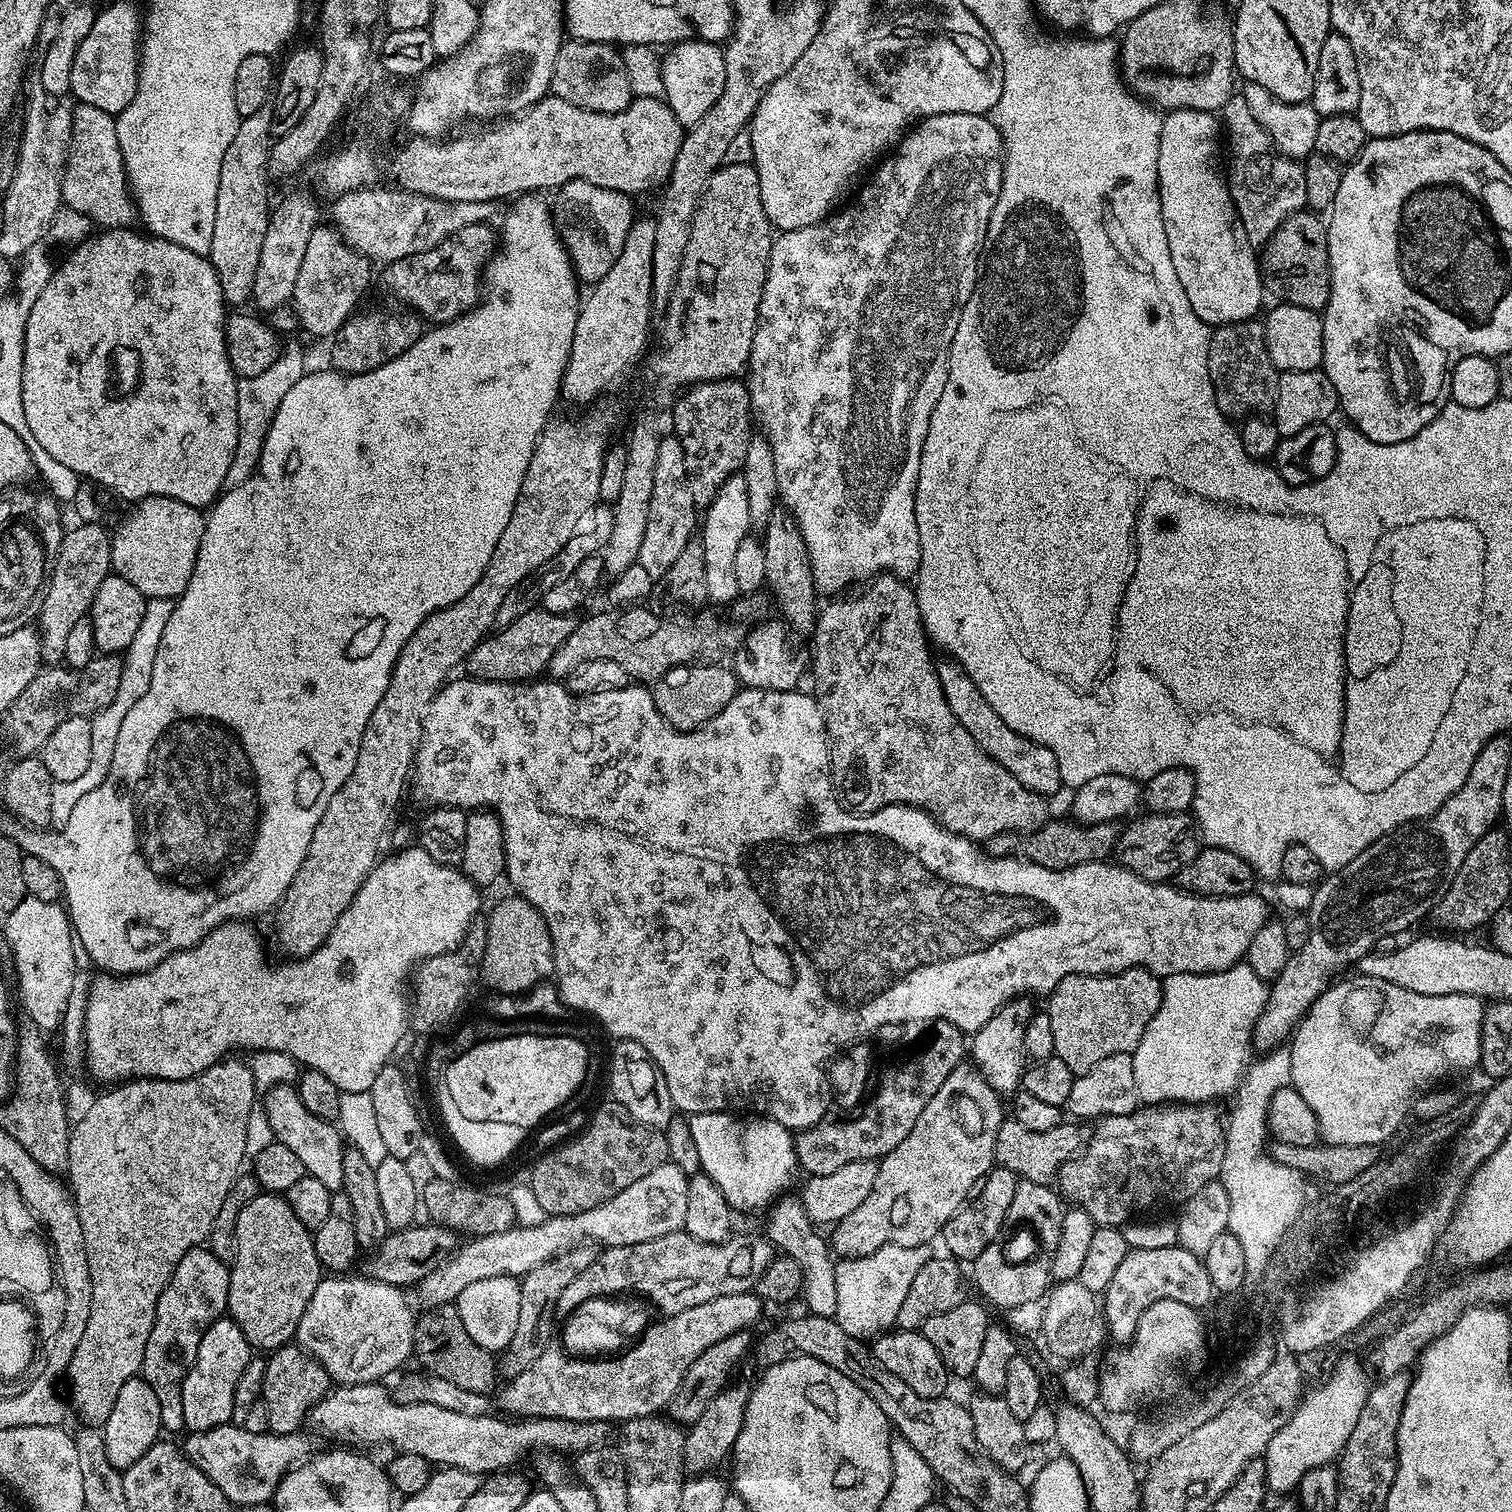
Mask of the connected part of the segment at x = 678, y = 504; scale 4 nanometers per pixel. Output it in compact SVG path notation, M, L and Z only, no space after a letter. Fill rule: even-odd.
M674 435L667 436L661 439L658 446L658 460L654 462L654 488L650 490L650 514L646 518L646 538L642 538L642 550L638 561L646 570L646 574L650 574L653 578L663 578L666 570L674 566L678 554L686 550L698 528L698 507L691 500L690 490L687 488L683 448Z

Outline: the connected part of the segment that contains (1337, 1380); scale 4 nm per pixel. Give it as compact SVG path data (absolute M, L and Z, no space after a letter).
M1356 1360L1338 1361L1328 1380L1322 1381L1317 1388L1309 1387L1293 1408L1288 1421L1274 1438L1270 1438L1262 1459L1266 1465L1268 1487L1273 1493L1288 1494L1291 1488L1292 1491L1299 1489L1300 1479L1306 1473L1331 1465L1344 1451L1350 1430L1354 1430L1362 1406L1366 1406L1370 1387L1370 1379L1364 1374L1365 1365L1361 1361L1360 1364Z

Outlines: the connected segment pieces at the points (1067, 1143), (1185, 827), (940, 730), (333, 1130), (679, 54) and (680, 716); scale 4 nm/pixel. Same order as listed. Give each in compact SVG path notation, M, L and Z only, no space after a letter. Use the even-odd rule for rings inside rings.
M1005 1119L1003 1126L998 1130L996 1155L994 1157L995 1163L999 1167L1013 1172L1020 1180L1029 1180L1030 1182L1051 1185L1059 1177L1064 1163L1074 1159L1075 1156L1079 1156L1085 1146L1086 1132L1083 1132L1078 1125L1080 1124L1076 1122L1065 1122L1054 1126L1054 1130L1042 1130L1039 1132L1038 1130L1026 1130L1026 1126L1022 1126L1014 1119Z
M1183 812L1157 816L1144 814L1141 820L1133 819L1128 829L1119 833L1114 845L1114 856L1121 868L1129 868L1143 880L1168 882L1200 853L1201 837L1191 815Z
M881 574L867 586L861 588L864 589L857 596L845 595L843 598L833 599L836 601L826 605L825 608L823 605L819 609L816 627L810 636L813 644L812 660L810 656L810 680L812 676L813 682L816 683L814 695L820 704L828 731L828 751L832 758L832 787L844 807L857 814L867 814L891 804L908 804L911 808L920 808L922 811L928 812L946 830L964 836L973 842L983 842L1007 832L1041 831L1050 819L1049 801L1034 790L1022 786L1022 782L1018 782L1018 778L1014 778L1014 774L1010 774L1010 770L1006 770L1001 764L994 762L994 758L990 758L990 754L986 754L986 750L982 750L982 746L978 746L978 742L974 742L974 738L970 738L966 726L962 726L962 722L958 722L958 718L954 718L954 714L946 702L946 694L942 694L942 686L936 673L937 661L932 660L933 649L930 647L930 641L924 631L924 624L920 621L920 611L913 585L907 579L891 574Z
M278 1084L275 1088L269 1088L266 1096L268 1101L263 1101L262 1107L272 1126L273 1137L298 1154L307 1175L318 1178L318 1182L322 1182L322 1186L326 1186L332 1193L341 1191L344 1187L342 1160L346 1140L337 1125L310 1114L292 1084Z
M683 40L681 44L671 45L663 54L660 65L664 83L663 99L667 100L674 118L685 126L691 126L718 102L722 86L726 86L726 62L724 49L720 44L711 44L705 40Z
M704 662L699 666L673 668L651 689L658 714L671 728L692 732L713 720L733 700L738 691L736 673L720 662Z

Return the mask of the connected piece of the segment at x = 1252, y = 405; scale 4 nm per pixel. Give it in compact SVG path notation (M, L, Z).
M1259 319L1213 327L1208 338L1208 369L1216 401L1225 416L1247 418L1261 410L1271 409L1275 404L1280 373L1270 362L1264 341L1264 326Z

